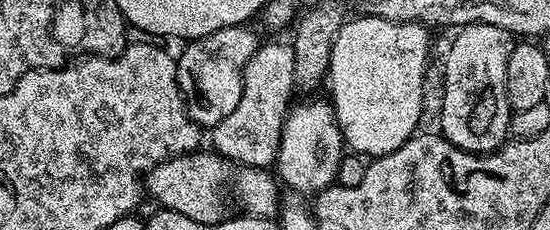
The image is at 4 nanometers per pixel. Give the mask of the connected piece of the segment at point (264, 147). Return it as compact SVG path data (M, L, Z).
M264 41L249 64L245 64L241 101L237 103L237 108L233 108L233 112L229 112L229 116L225 116L225 120L218 122L210 131L209 142L211 138L215 145L212 146L214 153L241 166L270 167L279 156L281 132L287 111L296 97L294 94L297 94L297 87L293 48L286 41Z

